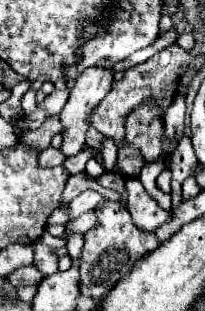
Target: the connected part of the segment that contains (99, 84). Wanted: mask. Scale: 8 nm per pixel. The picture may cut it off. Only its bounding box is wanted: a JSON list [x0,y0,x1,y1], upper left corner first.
[60,66,112,156]

